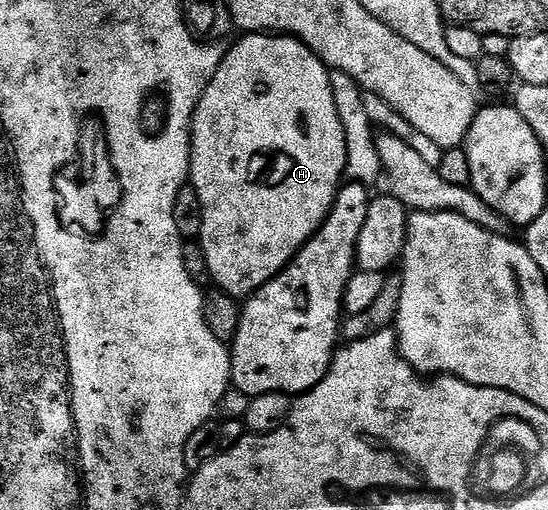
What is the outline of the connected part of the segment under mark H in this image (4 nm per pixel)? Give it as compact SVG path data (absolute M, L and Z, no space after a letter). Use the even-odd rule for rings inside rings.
M275 32L245 33L241 38L241 42L227 47L224 59L220 61L216 74L208 79L208 86L192 117L190 186L196 189L196 198L200 201L200 246L204 249L204 262L216 281L213 283L230 297L247 300L272 278L277 278L328 219L336 194L346 178L346 132L338 116L329 67L324 65L323 60L311 48L295 36Z

